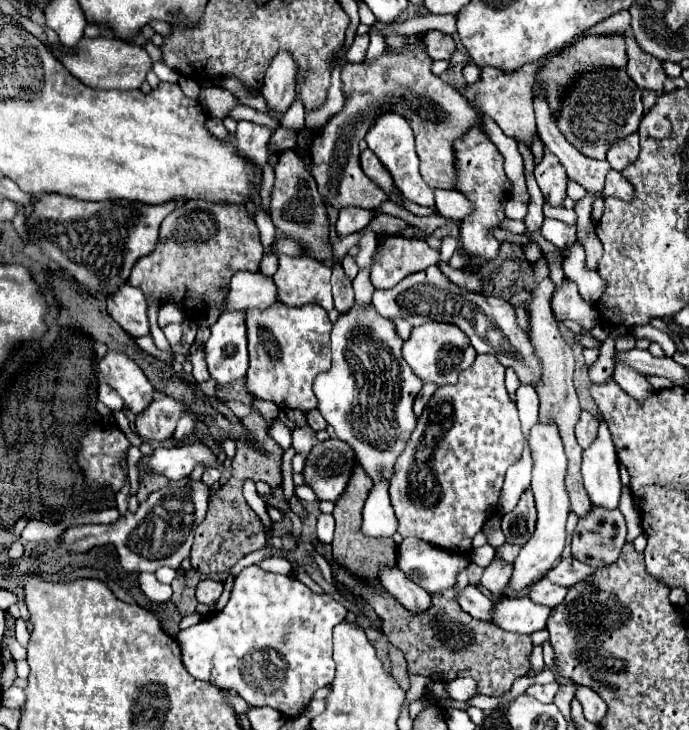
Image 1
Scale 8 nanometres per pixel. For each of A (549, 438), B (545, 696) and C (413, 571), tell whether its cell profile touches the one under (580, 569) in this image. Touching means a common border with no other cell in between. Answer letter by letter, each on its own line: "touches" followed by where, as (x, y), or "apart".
A: touches (551, 567)
B: apart
C: apart

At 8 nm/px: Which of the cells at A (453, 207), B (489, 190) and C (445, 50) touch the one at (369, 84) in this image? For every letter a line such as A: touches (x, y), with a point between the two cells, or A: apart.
A: touches (445, 189)
B: touches (457, 152)
C: touches (425, 48)

